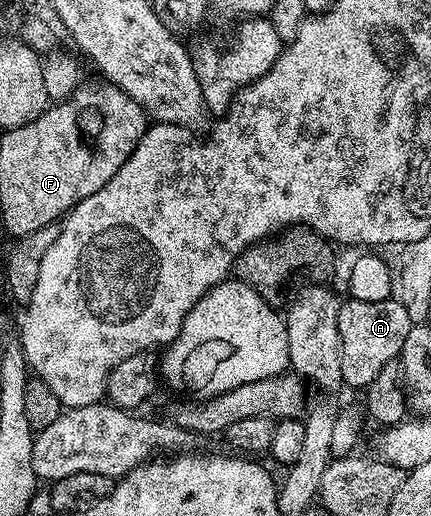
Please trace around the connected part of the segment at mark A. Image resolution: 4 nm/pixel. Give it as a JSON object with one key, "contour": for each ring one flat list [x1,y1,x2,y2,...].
{"contour":[[350,297,344,298,339,305,339,316,337,317,337,329,339,330,339,340,341,341,341,377,344,384,349,388,359,387,365,389,373,381,373,377,377,377,377,373,381,373,381,369,385,369,385,365,396,362,401,353,401,345,405,345,405,337,409,337,409,329,413,326,409,313,405,313,405,305,399,303,398,298,388,297,379,301,359,301]]}

